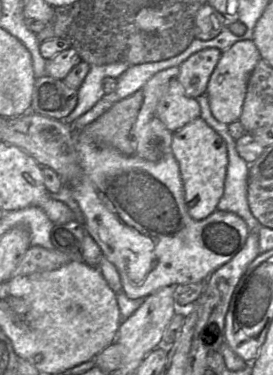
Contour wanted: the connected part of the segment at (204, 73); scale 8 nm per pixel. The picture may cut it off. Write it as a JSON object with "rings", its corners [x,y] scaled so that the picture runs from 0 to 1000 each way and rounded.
{"rings":[[[755,128],[703,144],[656,176],[648,213],[685,256],[722,261],[755,248],[766,208],[810,147],[813,136],[795,128]]]}

